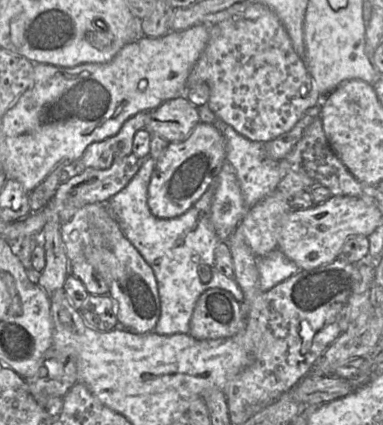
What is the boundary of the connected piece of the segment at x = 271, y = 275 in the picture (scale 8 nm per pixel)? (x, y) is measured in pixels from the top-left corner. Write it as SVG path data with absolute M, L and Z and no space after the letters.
M278 249L265 256L256 256L256 265L261 292L271 289L300 271L299 267Z

